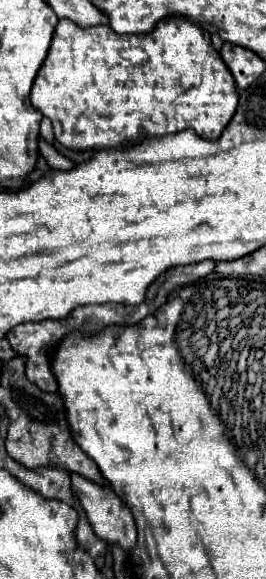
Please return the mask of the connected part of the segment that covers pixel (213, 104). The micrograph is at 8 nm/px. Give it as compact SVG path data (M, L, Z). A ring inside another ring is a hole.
M168 16L160 20L150 34L142 36L116 34L104 24L80 28L62 18L56 24L50 52L34 78L30 102L42 116L52 120L54 136L62 146L72 150L108 150L134 146L148 136L160 138L186 128L194 128L196 134L206 140L218 140L236 112L238 92L230 70L210 44L210 34L186 18Z

